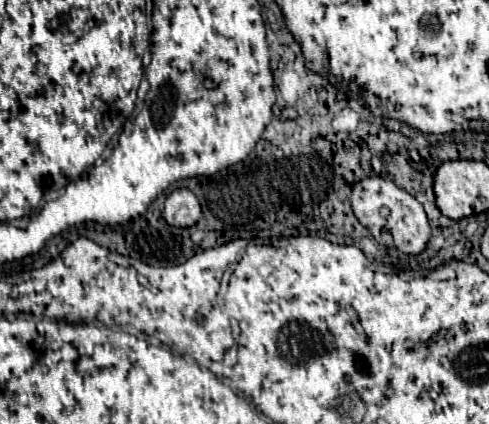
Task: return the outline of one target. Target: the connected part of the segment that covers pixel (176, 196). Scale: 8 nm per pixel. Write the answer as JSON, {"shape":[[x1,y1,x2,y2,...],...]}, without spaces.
{"shape":[[176,189,166,197,166,207,162,215,172,227,192,227,202,217,202,211,192,191]]}

